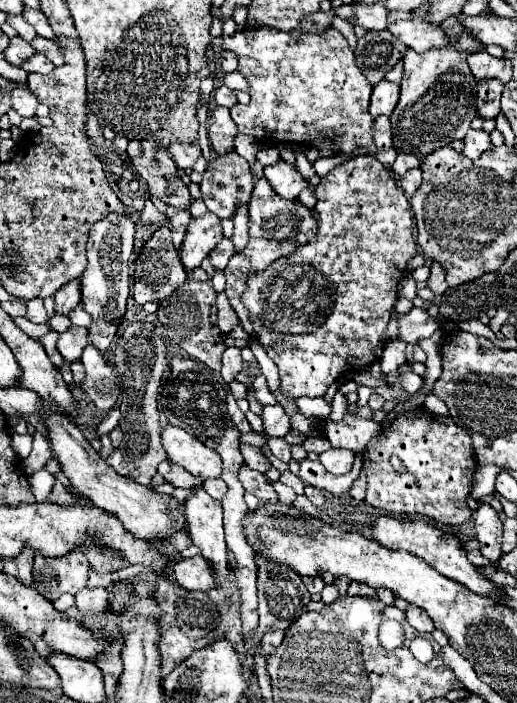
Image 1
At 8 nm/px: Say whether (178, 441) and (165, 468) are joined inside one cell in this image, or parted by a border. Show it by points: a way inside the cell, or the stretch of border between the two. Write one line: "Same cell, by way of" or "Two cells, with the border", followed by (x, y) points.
Two cells, with the border (167, 458), (181, 465), (188, 473), (201, 477), (203, 480)

